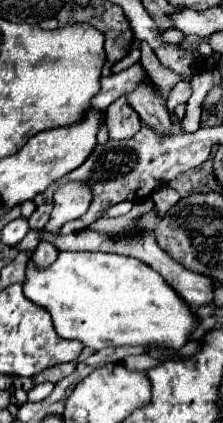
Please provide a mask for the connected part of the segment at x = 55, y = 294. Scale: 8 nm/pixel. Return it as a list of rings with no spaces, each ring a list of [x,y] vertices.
[[[59,252],[57,260],[47,268],[37,268],[29,260],[25,266],[23,294],[51,314],[53,328],[61,338],[79,340],[93,350],[103,350],[109,346],[157,346],[177,350],[187,344],[187,336],[197,322],[189,304],[177,296],[177,292],[161,278],[159,272],[137,258],[121,254]]]

